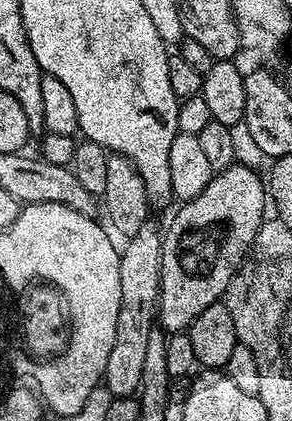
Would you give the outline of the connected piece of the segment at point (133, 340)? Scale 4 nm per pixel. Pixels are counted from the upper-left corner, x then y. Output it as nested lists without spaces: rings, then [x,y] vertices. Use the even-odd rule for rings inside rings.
[[[149,221],[127,240],[120,251],[118,281],[122,285],[122,301],[118,309],[118,325],[114,349],[110,349],[110,358],[106,360],[103,386],[114,397],[135,396],[142,381],[142,365],[146,362],[146,341],[150,329],[158,319],[160,302],[160,278],[162,277],[162,245],[164,237],[161,228]]]

